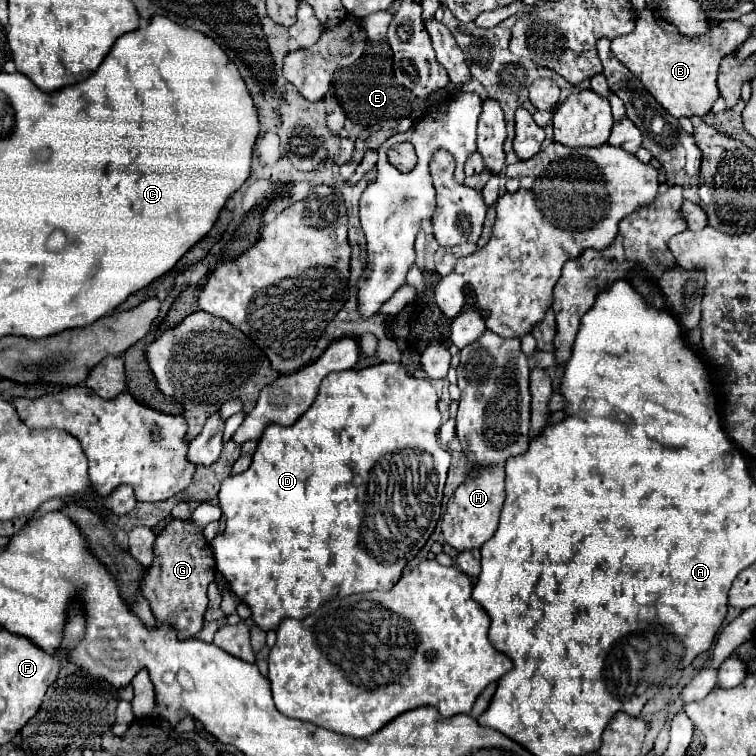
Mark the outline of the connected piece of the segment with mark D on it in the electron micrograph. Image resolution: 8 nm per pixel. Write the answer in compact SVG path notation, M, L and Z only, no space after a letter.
M375 364L361 370L353 368L353 370L329 374L323 380L319 396L313 402L313 406L293 426L271 424L263 432L263 438L259 442L257 452L253 454L253 464L249 466L249 470L243 474L233 474L221 484L219 506L227 516L227 526L211 542L217 570L225 576L225 580L229 582L237 598L251 608L253 612L251 618L255 626L263 628L265 632L277 630L283 618L303 620L324 602L335 597L344 598L359 592L371 592L371 590L391 590L397 584L403 568L407 566L409 560L413 560L419 554L419 550L425 546L425 542L433 534L435 524L439 520L443 486L445 486L445 478L451 462L449 450L437 438L439 426L441 426L441 414L437 410L437 394L427 380L407 376L403 364Z

